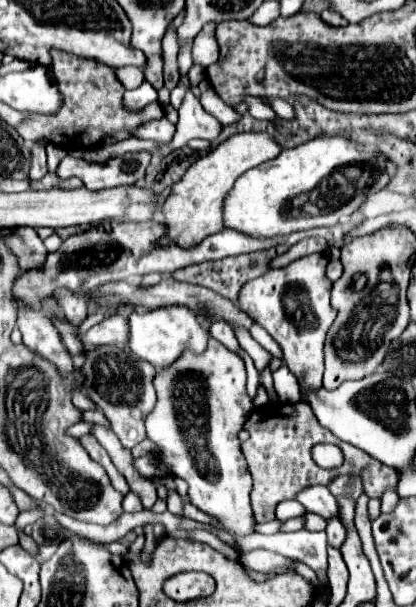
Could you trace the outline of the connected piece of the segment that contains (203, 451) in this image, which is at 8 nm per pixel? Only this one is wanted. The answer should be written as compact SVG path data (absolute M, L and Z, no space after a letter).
M209 337L209 345L205 353L195 355L185 351L177 363L157 371L155 389L157 389L157 407L147 415L147 437L161 447L163 463L175 477L181 477L189 483L189 501L199 507L203 513L217 517L217 521L235 537L255 533L255 519L249 501L251 493L251 475L241 453L241 443L237 433L241 431L251 403L247 403L247 387L245 387L245 363L239 355L223 347L219 341Z

